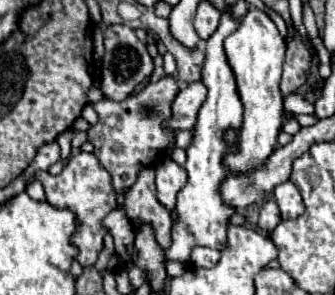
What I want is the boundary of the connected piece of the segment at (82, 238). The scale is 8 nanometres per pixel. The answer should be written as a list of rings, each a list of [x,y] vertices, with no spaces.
[[[78,152],[78,154],[70,156],[70,160],[66,162],[64,170],[58,176],[52,176],[50,172],[36,172],[36,178],[44,184],[46,200],[52,206],[66,206],[66,208],[70,208],[70,210],[74,210],[78,214],[80,226],[78,226],[78,230],[76,230],[76,234],[72,238],[72,242],[80,250],[80,254],[78,254],[76,260],[84,268],[86,266],[94,266],[96,260],[98,260],[98,256],[100,256],[100,252],[104,250],[104,236],[108,234],[108,230],[104,228],[102,220],[118,204],[110,174],[102,168],[102,164],[98,162],[98,158],[94,154]]]

